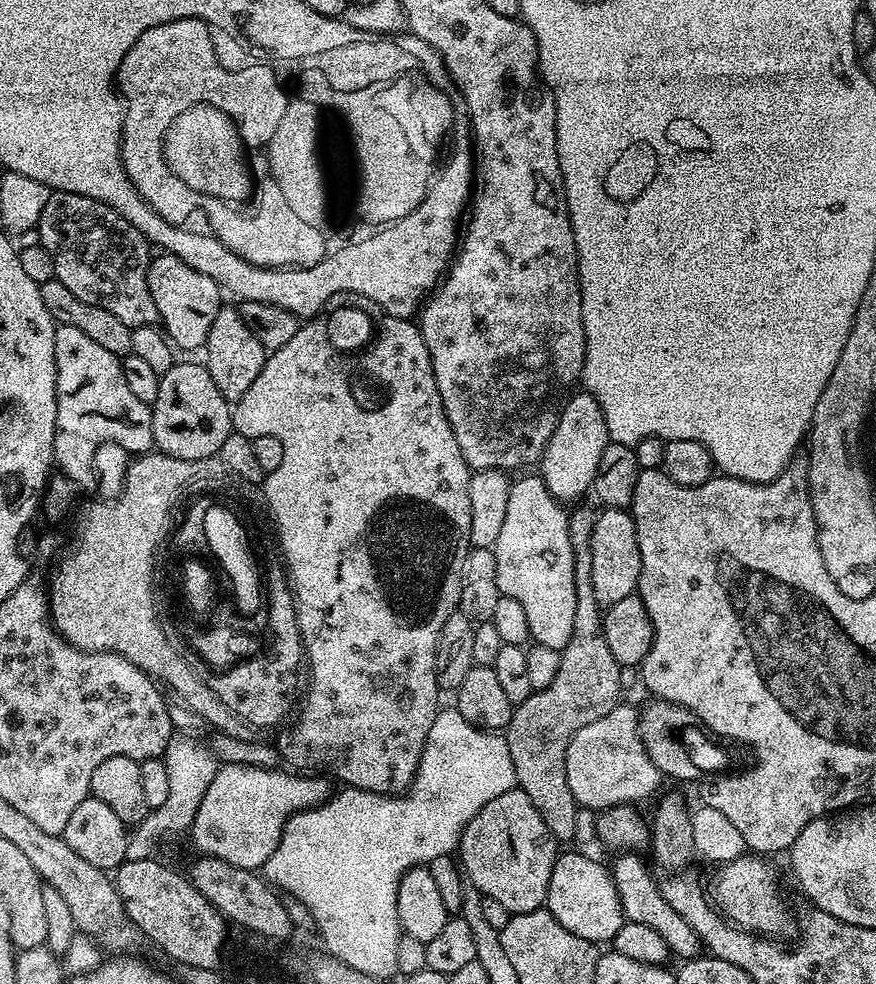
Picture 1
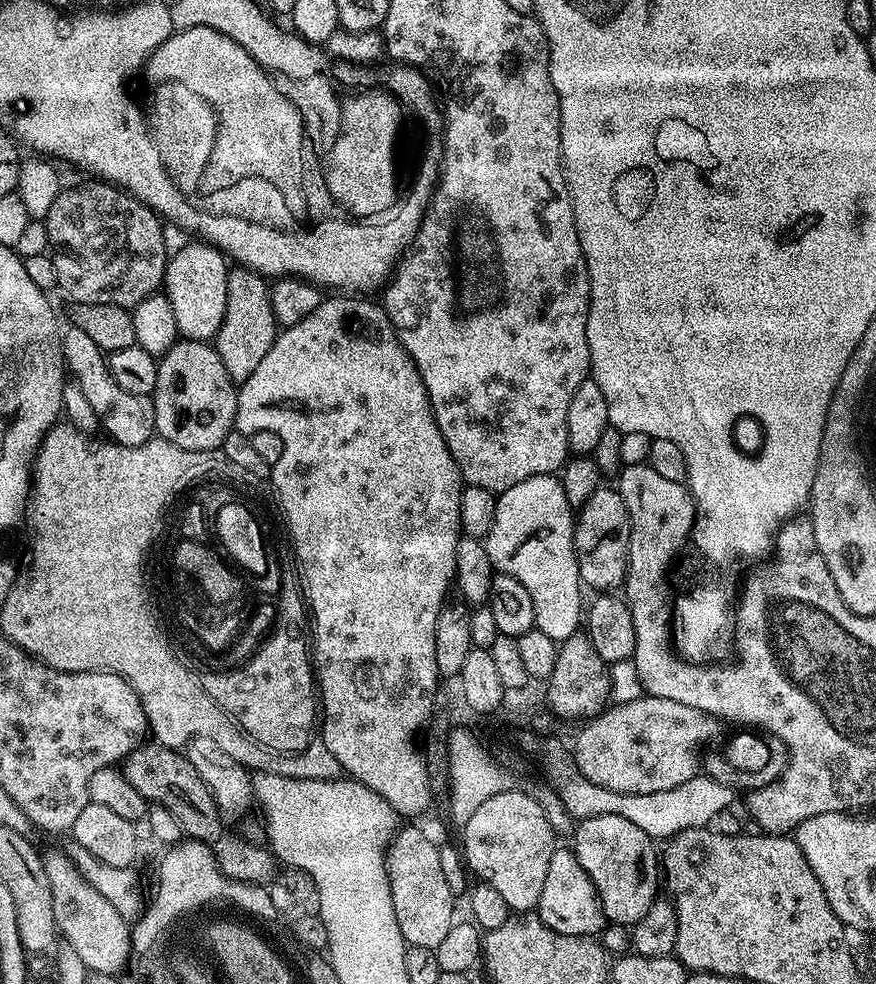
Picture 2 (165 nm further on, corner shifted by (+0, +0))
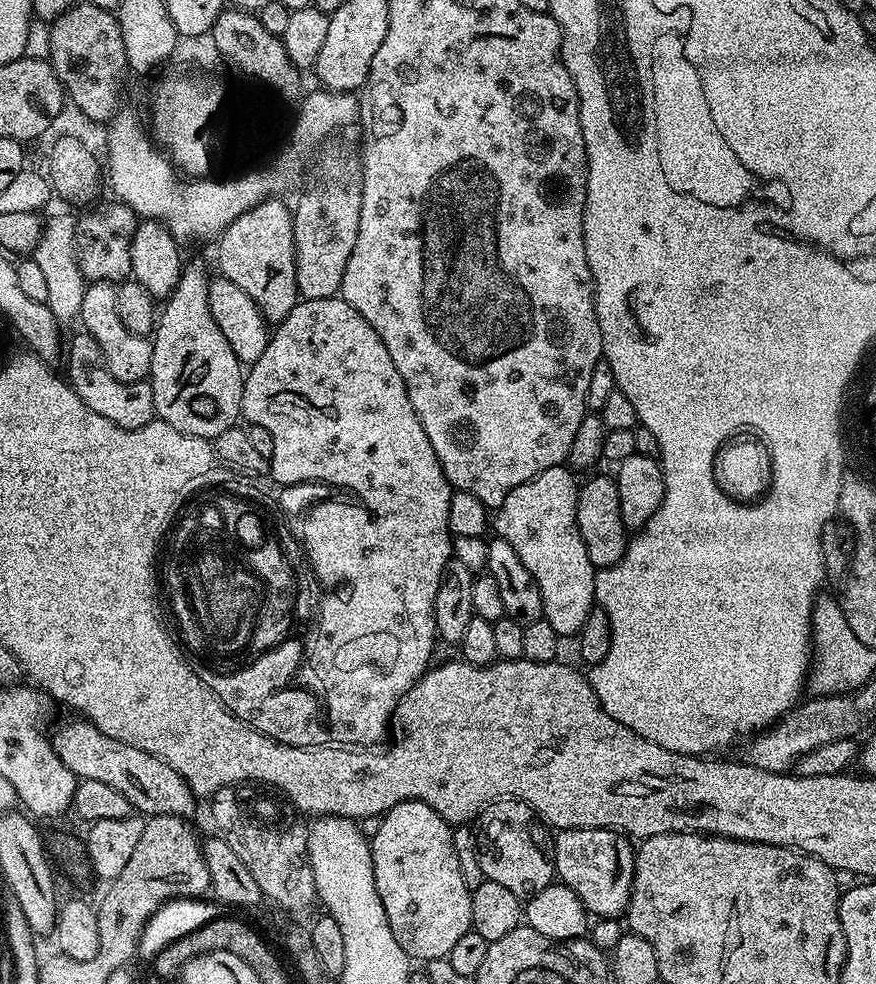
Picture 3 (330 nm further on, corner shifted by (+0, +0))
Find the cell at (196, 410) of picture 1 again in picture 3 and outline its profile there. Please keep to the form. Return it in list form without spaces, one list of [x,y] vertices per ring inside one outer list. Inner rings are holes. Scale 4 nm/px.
[[[200,264],[183,265],[178,286],[167,297],[168,304],[159,309],[156,330],[152,341],[152,371],[150,383],[154,390],[154,406],[159,419],[164,420],[174,430],[182,430],[182,434],[194,434],[203,440],[215,438],[222,430],[237,427],[242,413],[242,390],[244,389],[245,369],[234,354],[230,342],[226,342],[222,330],[218,330],[218,322],[214,322],[214,314],[208,297],[210,275]]]

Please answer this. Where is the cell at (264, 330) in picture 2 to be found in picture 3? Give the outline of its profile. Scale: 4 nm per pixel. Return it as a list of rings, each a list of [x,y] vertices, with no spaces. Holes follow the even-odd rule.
[[[267,198],[248,213],[234,219],[218,239],[219,275],[242,286],[269,325],[281,324],[301,299],[296,281],[296,247],[292,229],[293,209],[280,198]]]

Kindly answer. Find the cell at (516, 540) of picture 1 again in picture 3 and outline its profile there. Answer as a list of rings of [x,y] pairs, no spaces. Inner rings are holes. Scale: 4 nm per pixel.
[[[564,464],[542,470],[542,474],[530,478],[530,482],[514,486],[494,516],[495,535],[508,542],[518,558],[522,558],[522,566],[530,570],[542,594],[543,619],[554,626],[561,638],[575,637],[583,630],[598,600],[598,593],[594,590],[598,572],[590,562],[590,554],[586,554],[578,530],[578,480],[572,476],[576,477],[573,469]]]

